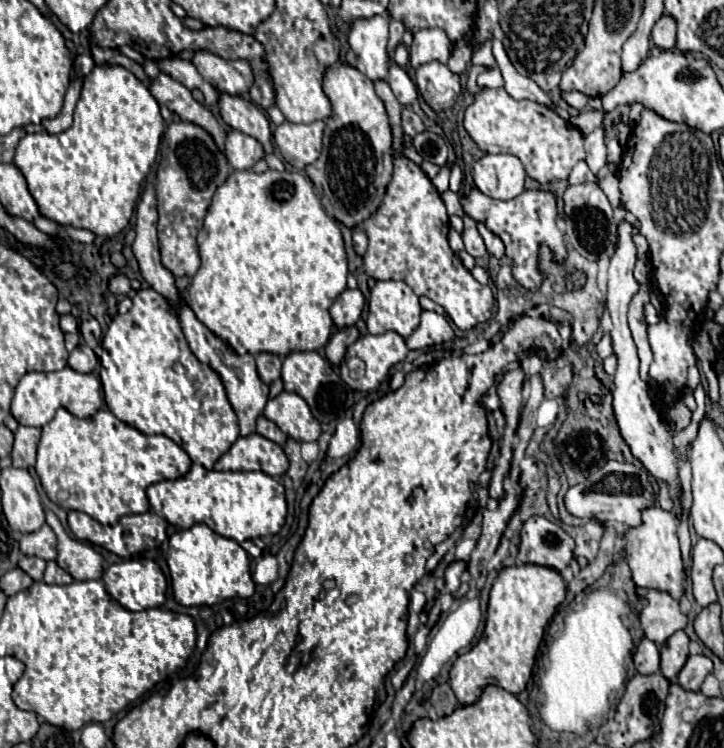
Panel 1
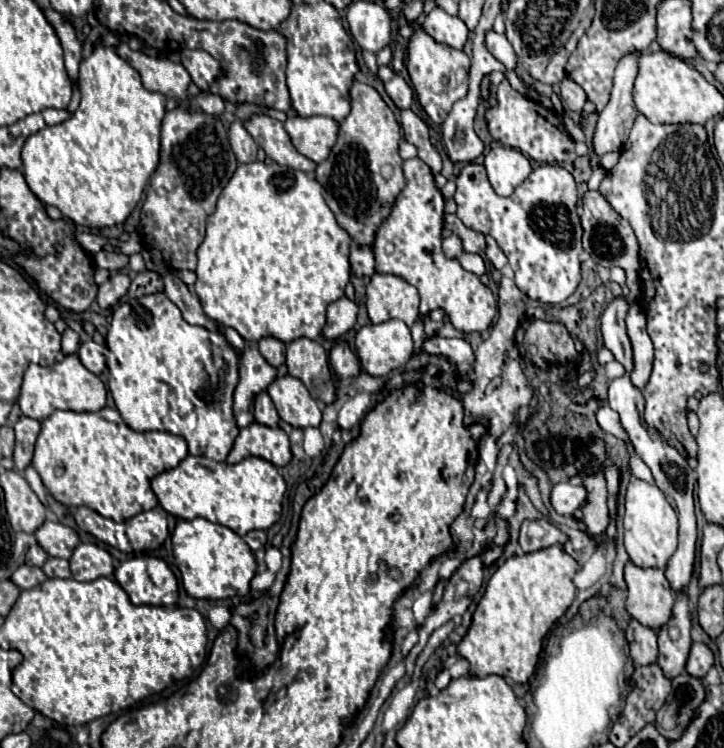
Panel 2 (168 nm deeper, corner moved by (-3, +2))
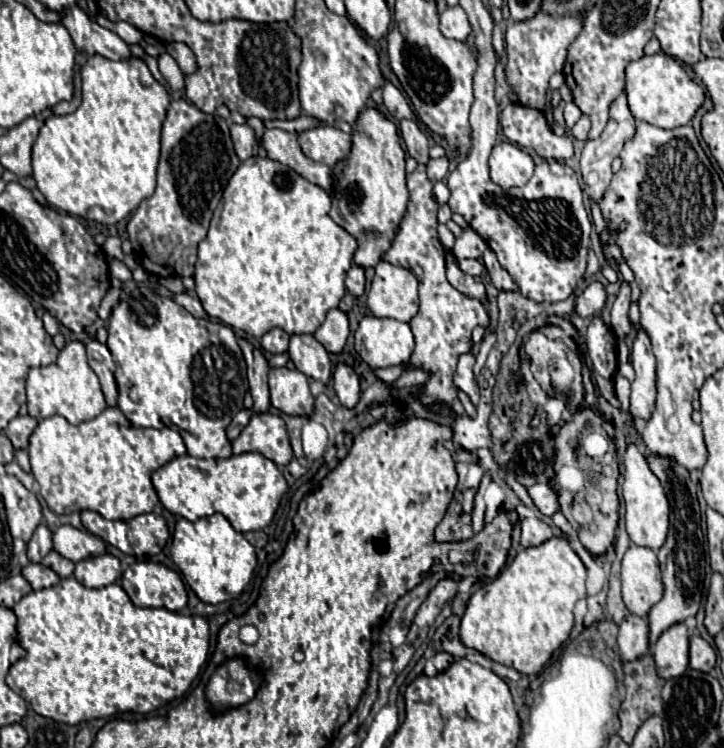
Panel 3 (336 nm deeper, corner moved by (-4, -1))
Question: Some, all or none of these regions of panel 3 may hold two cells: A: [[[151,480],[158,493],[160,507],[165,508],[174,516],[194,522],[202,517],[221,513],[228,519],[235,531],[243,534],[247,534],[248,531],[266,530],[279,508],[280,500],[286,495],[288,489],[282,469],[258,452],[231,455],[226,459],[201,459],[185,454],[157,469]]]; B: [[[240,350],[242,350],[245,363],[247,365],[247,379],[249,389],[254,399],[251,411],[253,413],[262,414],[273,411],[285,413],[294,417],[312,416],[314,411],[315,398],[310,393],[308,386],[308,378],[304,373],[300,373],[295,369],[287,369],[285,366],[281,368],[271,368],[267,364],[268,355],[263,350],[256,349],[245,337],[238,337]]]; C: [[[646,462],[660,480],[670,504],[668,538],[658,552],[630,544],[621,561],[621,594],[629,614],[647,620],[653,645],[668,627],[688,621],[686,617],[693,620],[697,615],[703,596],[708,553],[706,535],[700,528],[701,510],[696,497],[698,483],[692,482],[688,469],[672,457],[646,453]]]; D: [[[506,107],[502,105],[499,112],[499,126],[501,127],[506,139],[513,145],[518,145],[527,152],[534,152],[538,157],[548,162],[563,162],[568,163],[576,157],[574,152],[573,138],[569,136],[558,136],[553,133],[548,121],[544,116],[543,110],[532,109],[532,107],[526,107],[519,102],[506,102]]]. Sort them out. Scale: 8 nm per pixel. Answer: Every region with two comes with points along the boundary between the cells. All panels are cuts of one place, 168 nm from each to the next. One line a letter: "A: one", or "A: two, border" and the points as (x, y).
A: one
B: two, border (271, 368), (267, 373), (267, 383), (272, 409)
C: two, border (657, 552), (656, 556), (661, 572), (663, 594), (661, 599), (648, 612), (647, 619)
D: one

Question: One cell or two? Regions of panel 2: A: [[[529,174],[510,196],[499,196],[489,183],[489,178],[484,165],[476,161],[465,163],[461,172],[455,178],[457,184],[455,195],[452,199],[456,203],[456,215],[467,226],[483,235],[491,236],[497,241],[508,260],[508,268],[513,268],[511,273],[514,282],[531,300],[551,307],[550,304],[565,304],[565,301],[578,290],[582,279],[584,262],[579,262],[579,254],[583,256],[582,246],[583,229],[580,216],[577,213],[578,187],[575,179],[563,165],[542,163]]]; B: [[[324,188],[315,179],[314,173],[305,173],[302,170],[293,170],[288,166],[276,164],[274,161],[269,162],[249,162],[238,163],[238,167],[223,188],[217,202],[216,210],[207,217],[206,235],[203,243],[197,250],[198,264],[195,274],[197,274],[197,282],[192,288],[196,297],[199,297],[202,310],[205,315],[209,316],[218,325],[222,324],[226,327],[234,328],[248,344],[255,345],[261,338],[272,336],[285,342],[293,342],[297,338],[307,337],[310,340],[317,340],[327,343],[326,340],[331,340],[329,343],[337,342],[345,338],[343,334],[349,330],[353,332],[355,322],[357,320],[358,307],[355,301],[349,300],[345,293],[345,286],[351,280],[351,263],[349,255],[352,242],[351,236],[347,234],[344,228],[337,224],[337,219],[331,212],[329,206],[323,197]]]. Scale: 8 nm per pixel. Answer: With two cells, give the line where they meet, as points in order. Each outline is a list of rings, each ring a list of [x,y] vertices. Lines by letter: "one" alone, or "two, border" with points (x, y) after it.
A: one
B: two, border (343, 294), (335, 299), (325, 310), (325, 320), (320, 331), (322, 339)

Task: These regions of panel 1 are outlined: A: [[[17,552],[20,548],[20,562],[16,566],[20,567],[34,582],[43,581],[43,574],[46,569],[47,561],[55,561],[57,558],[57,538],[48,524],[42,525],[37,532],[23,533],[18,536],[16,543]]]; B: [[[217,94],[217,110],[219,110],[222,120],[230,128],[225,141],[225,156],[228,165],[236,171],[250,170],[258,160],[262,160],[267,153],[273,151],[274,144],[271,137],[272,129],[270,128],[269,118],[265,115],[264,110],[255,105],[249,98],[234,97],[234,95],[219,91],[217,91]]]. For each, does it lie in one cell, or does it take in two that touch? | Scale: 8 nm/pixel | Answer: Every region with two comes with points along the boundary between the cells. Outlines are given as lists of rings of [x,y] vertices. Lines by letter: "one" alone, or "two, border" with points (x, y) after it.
A: two, border (20, 556), (23, 554), (34, 555), (46, 561)
B: two, border (230, 129), (237, 129), (251, 135), (266, 153)

